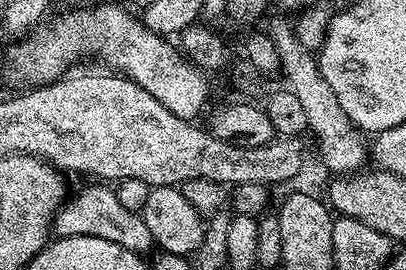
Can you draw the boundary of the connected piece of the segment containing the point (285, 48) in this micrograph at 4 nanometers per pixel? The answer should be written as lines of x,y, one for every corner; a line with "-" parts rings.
274,17
270,21
268,34
274,40
275,49
279,53
280,73
286,76
285,84
300,99
304,112
308,115
309,132
318,135
318,147
322,151
322,161
331,169
331,174
345,175
357,173
368,161
368,141
363,130
352,124
348,115
344,115
344,107
332,95
332,87
328,79
318,69
317,56
303,47
296,36
296,25
286,17

